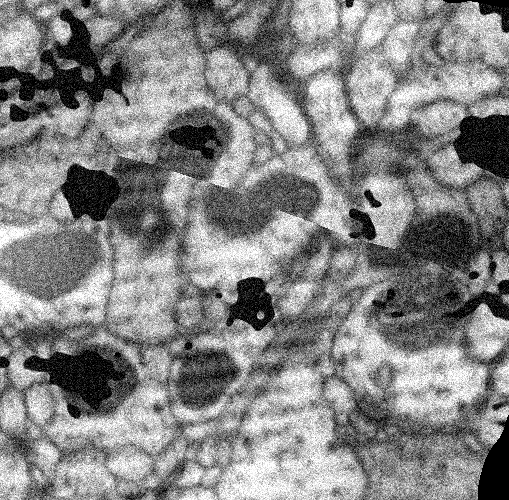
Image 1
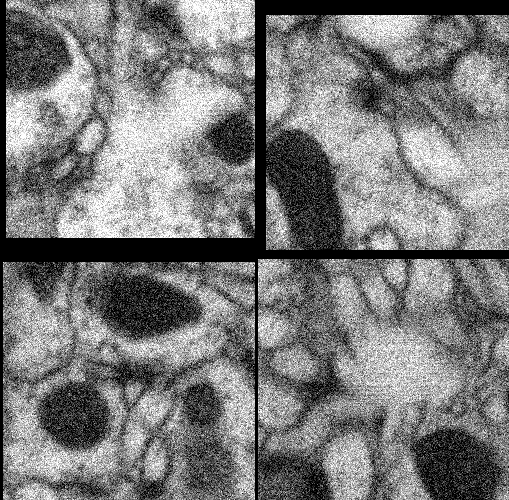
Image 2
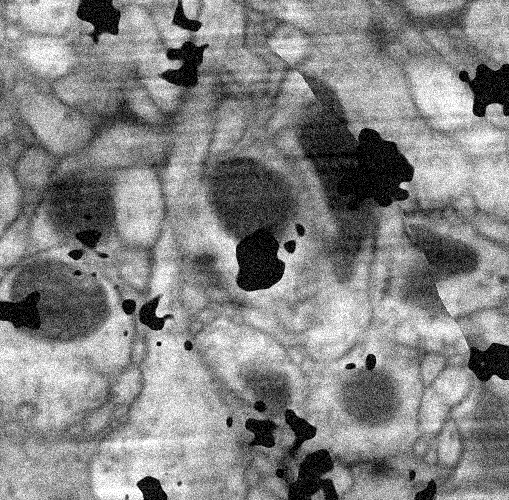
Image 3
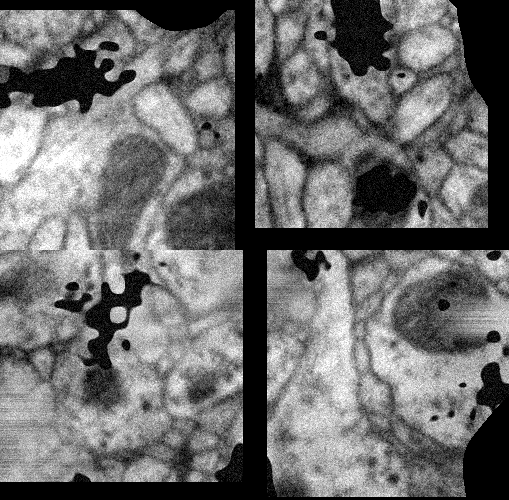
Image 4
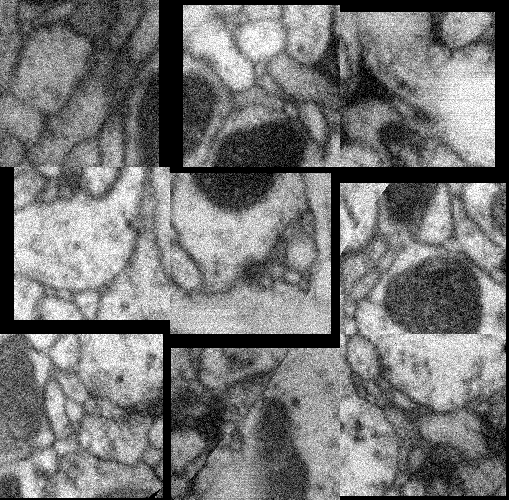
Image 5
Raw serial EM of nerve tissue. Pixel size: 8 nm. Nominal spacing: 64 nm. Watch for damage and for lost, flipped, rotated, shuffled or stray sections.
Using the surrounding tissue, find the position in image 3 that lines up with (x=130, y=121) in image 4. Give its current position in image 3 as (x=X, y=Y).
(x=315, y=66)

